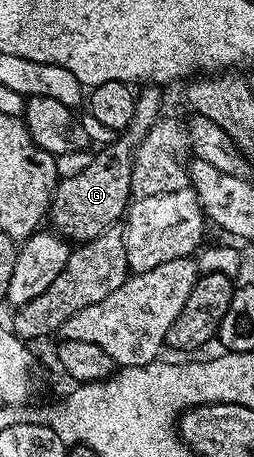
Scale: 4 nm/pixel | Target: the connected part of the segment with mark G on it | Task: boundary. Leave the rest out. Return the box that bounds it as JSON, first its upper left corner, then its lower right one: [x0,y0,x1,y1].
[47,85,161,245]

